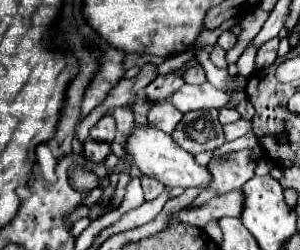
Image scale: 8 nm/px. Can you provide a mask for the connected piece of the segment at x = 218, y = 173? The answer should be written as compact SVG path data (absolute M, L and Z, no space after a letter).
M241 150L241 152L233 152L229 156L213 158L209 162L209 170L213 174L211 188L205 190L205 194L199 194L191 206L203 204L215 196L225 194L225 192L239 190L247 180L251 180L251 176L255 174L255 168L257 168L257 162L251 160L249 150Z

